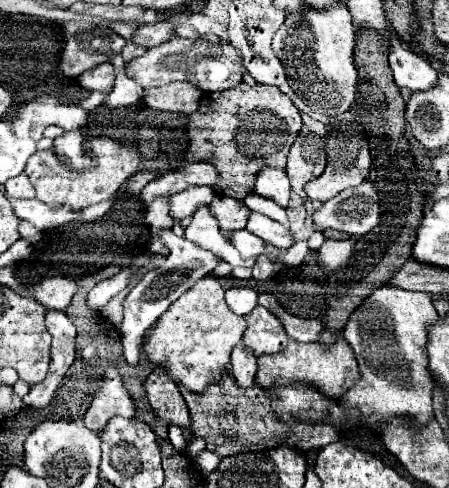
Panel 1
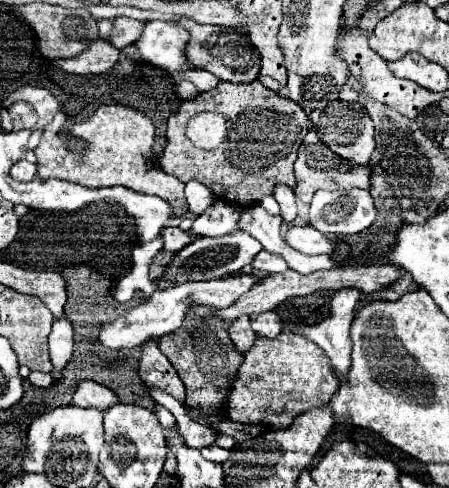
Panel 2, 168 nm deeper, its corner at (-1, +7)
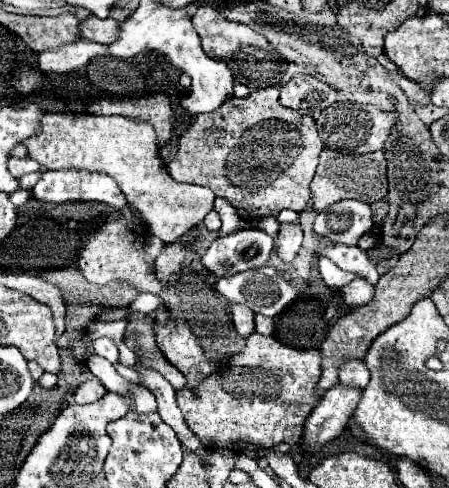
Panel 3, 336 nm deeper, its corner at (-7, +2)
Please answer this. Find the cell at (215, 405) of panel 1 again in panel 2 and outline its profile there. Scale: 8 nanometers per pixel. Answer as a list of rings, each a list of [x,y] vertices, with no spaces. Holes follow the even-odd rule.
[[[209,307],[189,309],[181,329],[159,339],[159,349],[171,361],[171,365],[179,373],[181,381],[185,383],[187,407],[193,409],[195,413],[199,413],[199,417],[205,421],[205,425],[209,425],[217,433],[233,437],[237,443],[255,439],[255,437],[263,435],[269,427],[267,425],[241,425],[241,423],[233,423],[233,421],[229,421],[229,417],[225,417],[225,399],[229,399],[229,389],[233,385],[233,377],[237,377],[237,369],[241,367],[243,355],[231,343],[225,325],[215,321],[209,313],[213,313],[213,309],[209,309]]]

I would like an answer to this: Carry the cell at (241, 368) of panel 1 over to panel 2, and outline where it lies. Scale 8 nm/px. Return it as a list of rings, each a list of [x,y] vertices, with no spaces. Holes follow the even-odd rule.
[[[241,317],[239,321],[235,321],[229,327],[229,337],[235,343],[235,347],[239,349],[239,353],[247,353],[253,347],[253,341],[257,339],[257,335],[251,329],[249,317]]]

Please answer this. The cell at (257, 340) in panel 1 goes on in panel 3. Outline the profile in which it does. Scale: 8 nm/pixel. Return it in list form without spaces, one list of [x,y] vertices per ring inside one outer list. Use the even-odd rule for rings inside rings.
[[[255,316],[255,332],[263,334],[263,336],[271,336],[273,334],[273,318]]]

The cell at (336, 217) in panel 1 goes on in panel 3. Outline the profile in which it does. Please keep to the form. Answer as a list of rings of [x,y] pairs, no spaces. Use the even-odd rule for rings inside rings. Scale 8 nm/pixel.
[[[341,200],[321,210],[315,218],[313,232],[337,244],[357,246],[359,238],[373,226],[371,208],[359,200]]]

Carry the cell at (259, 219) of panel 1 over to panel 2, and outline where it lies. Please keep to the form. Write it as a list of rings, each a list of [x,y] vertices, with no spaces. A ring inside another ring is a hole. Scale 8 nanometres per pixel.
[[[287,225],[285,241],[289,247],[293,247],[301,253],[307,253],[307,255],[331,253],[335,247],[323,233],[319,233],[317,229],[309,227],[309,225]]]

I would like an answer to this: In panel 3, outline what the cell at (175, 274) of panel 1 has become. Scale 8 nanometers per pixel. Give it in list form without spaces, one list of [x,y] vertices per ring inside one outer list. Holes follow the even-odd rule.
[[[239,230],[231,236],[215,238],[201,262],[215,276],[229,276],[263,266],[273,252],[273,238],[261,230]]]

